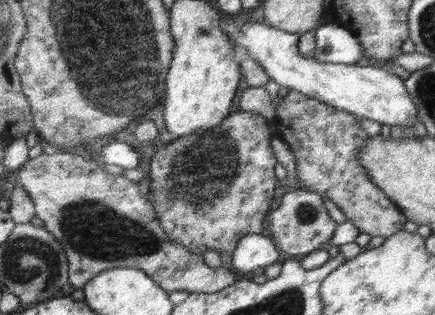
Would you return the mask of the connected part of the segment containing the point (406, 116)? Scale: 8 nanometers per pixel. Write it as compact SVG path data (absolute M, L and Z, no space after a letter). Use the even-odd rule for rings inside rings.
M239 16L239 28L230 37L235 49L243 49L246 57L253 58L266 70L271 80L310 98L322 101L338 110L355 114L389 126L413 126L418 123L417 108L407 93L404 81L389 68L358 66L357 64L331 64L307 58L300 51L301 35L279 30L267 22L258 23Z

